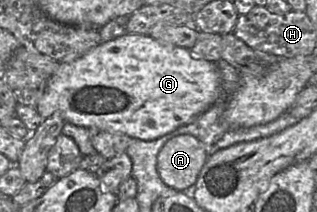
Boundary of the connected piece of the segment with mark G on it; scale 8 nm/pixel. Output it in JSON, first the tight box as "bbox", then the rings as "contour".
{"bbox":[36,33,223,141],"contour":[[[126,33],[100,43],[73,62],[61,63],[49,79],[36,110],[43,120],[60,112],[66,123],[152,141],[192,122],[223,98],[221,75],[216,62],[196,58],[189,49],[163,43],[150,35]]]}

